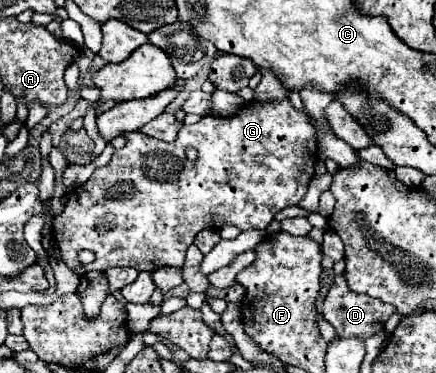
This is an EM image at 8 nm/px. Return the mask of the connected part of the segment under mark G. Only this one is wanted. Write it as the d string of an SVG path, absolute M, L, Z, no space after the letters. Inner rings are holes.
M283 99L283 101L271 101L271 103L259 103L259 101L251 101L247 103L237 115L231 115L231 117L213 117L213 115L205 115L201 117L201 121L193 123L193 125L183 125L177 139L173 143L165 143L161 139L155 139L155 137L149 137L141 131L127 131L123 133L123 137L127 139L125 147L117 149L111 157L111 161L97 169L93 173L93 177L87 179L87 183L71 189L69 193L69 199L63 207L63 211L59 215L53 217L53 231L51 231L51 237L55 239L57 247L59 247L59 253L61 253L61 261L69 267L69 269L85 269L85 271L107 271L107 269L113 269L113 267L123 267L123 265L129 265L129 267L135 267L137 271L155 271L159 267L183 267L183 261L185 261L185 251L187 247L193 243L195 235L203 229L221 229L225 225L235 225L239 227L241 231L249 231L249 229L267 229L267 225L273 221L275 213L281 211L283 207L289 207L289 205L299 205L299 201L303 199L305 191L307 191L307 185L315 173L315 161L317 161L317 145L315 145L315 127L311 125L311 119L307 113L303 111L297 111L289 99ZM185 149L197 149L199 151L199 157L195 161L189 161L187 155L185 155ZM81 249L91 249L97 257L91 265L81 265L77 261L77 253Z

